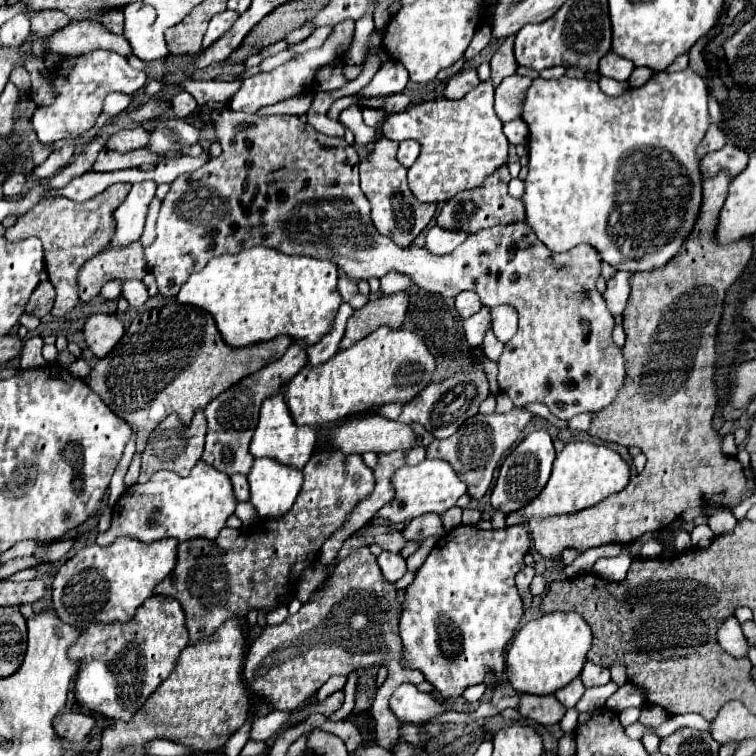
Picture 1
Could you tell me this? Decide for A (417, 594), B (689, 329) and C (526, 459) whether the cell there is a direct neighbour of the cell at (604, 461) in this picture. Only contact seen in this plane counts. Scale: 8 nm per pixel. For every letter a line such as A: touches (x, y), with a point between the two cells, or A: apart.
A: touches (515, 524)
B: touches (581, 509)
C: touches (541, 489)

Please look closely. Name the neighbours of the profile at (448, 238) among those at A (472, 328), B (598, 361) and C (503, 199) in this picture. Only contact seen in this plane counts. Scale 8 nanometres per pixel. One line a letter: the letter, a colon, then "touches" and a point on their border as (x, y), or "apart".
A: apart
B: touches (448, 252)
C: touches (451, 230)

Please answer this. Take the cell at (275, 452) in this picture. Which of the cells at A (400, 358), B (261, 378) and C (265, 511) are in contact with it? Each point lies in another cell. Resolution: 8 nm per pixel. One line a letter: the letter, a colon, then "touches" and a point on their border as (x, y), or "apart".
A: touches (290, 413)
B: touches (257, 423)
C: touches (279, 462)

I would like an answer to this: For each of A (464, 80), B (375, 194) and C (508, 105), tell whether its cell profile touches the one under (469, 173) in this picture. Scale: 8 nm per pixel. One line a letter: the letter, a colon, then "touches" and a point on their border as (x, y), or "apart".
A: touches (462, 96)
B: touches (413, 192)
C: touches (494, 108)

